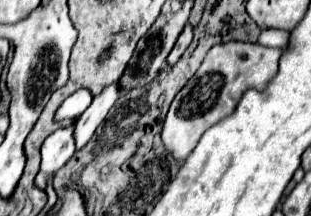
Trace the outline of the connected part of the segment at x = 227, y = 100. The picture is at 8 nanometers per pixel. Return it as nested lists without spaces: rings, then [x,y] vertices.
[[[228,41],[214,45],[196,75],[186,83],[186,87],[174,97],[170,111],[164,119],[162,143],[168,155],[172,155],[180,165],[188,159],[192,149],[196,147],[202,133],[228,117],[244,91],[248,89],[264,89],[274,73],[278,71],[278,61],[282,57],[282,47],[264,47],[260,43],[244,43],[244,41]]]

